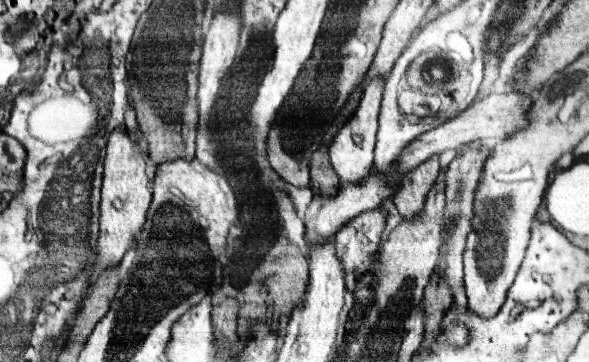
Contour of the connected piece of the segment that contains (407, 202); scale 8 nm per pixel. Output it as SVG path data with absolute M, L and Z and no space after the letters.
M432 156L418 168L406 172L406 176L402 178L402 184L394 192L394 204L400 212L400 216L410 218L420 212L424 198L426 198L428 190L432 188L438 172L440 172L438 156Z

